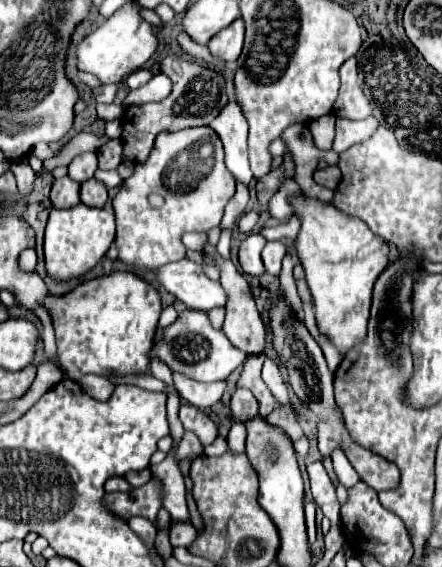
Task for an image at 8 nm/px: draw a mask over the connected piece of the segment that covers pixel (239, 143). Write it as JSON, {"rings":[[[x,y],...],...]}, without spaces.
{"rings":[[[232,100],[226,110],[210,124],[210,128],[220,136],[226,152],[226,168],[232,172],[236,182],[248,186],[252,182],[252,170],[248,160],[248,122],[240,106]]]}

